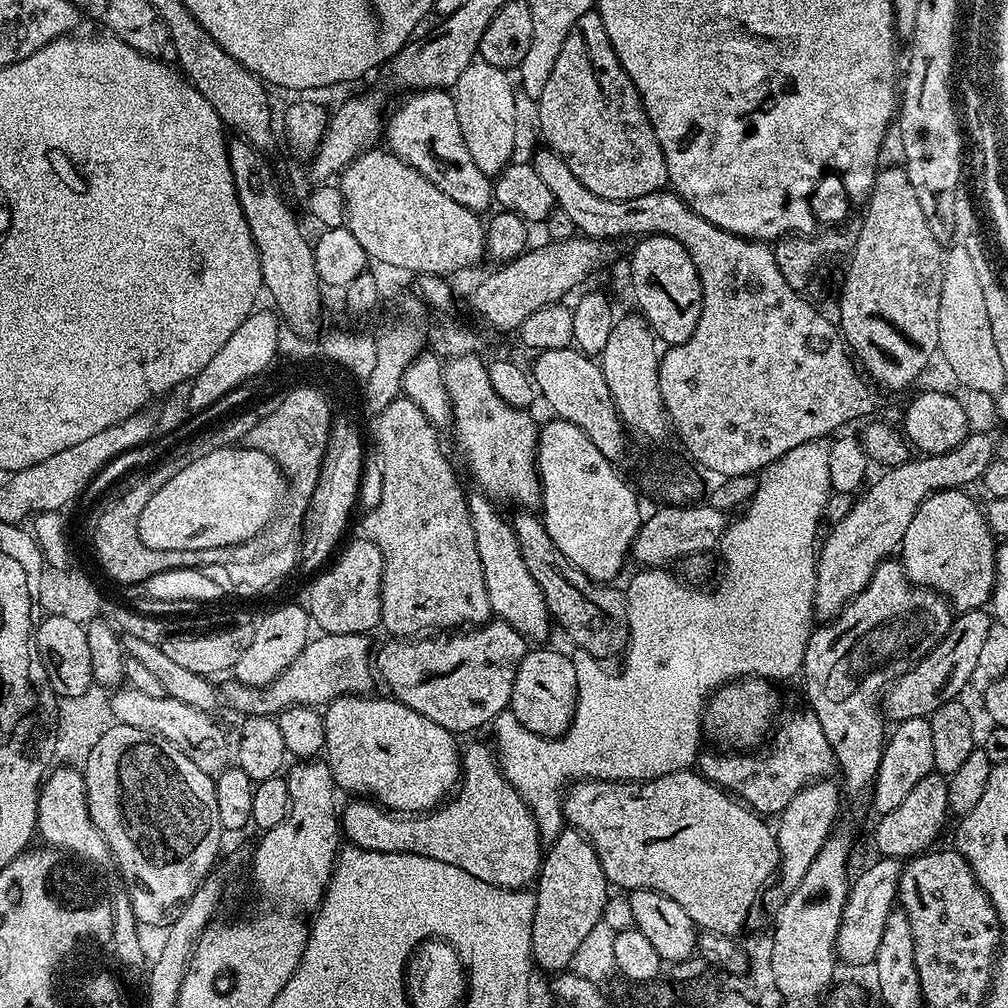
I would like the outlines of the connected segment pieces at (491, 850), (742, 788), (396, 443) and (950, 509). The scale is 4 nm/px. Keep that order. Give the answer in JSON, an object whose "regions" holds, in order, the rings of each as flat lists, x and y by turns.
{"regions":[[[472,744,463,749,460,783,454,795,431,812,393,814,367,798,351,802,342,808,342,832,349,845,435,858,437,864,458,866,458,870,466,870,466,874,474,874,474,878,497,888,524,890,539,877,542,841,536,820,518,790,500,773,489,745]],[[811,710,803,711,794,713,784,725,781,723,775,729,774,739,759,753,760,757,701,751,698,757,700,775,739,798,757,814,779,814,790,798,813,780,825,779,831,773,828,771,834,768,832,747,826,742,826,734,822,734,822,726,818,726,818,718]],[[397,398,390,402,385,409,382,409,374,416,372,432,376,435,376,448,380,451,380,497,376,500,376,505,364,516,363,535,378,550,382,550,382,590,380,591,380,624,388,631,387,635,392,638,416,638,427,628,432,630,456,630,461,626,479,626,492,616,490,598,486,598,486,578,482,578,482,562,478,559,478,546,474,542,474,526,470,526,470,512,468,510,468,496,464,488,460,485,460,480,456,477,456,472,452,469,452,464,448,461,448,456,444,453,444,448,440,445,441,433,435,424,426,418,426,414,413,402,407,398]],[[951,488,945,492,936,492,927,496,918,506,914,519,906,529,902,545,902,563,904,573,914,584,921,588,930,588,940,593,954,605,957,613,969,612,975,608,983,609,991,601,992,588,996,584,996,550,997,537,988,527,988,517,985,509,980,508,967,496,967,491]]]}

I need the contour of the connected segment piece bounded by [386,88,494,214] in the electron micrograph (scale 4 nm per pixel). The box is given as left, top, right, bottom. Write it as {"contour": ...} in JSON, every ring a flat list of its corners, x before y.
{"contour":[[425,88,405,96,408,97,404,105,390,112,386,120,387,151,402,158,402,162,412,164,414,170,430,178,430,182,434,182,442,194,450,194,458,206,466,206,477,214,487,213,494,204,493,181,478,168,466,148,458,124,458,114,455,113,453,93,438,88]]}

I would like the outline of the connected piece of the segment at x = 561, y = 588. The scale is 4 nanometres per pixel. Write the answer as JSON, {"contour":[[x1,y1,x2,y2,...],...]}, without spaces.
{"contour":[[520,510,517,516,511,517,510,523,516,531,518,550,522,550,522,558,534,582,542,590,546,598,548,613,553,621,573,640,576,648,586,650,586,654,595,660,609,662,621,655,628,647,628,598,608,582,592,580,546,534,543,519,535,511]]}

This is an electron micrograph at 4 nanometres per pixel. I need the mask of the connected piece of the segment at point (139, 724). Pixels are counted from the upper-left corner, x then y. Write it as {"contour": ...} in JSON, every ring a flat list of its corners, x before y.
{"contour":[[120,686,109,695,108,702,112,711,112,719,122,726,134,726,134,730,146,730,160,739,170,742,198,770,215,778,230,764,230,740,224,737,222,729,216,725,216,719,211,713,198,710,194,706,186,706,186,702,178,702,178,698,163,696,153,698,150,694,142,694,142,690,131,686]]}

